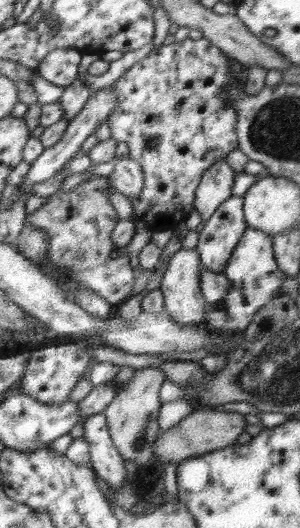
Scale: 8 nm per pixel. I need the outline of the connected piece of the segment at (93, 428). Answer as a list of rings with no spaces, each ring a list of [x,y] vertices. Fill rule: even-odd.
[[[103,411],[96,416],[86,418],[82,439],[86,440],[91,448],[91,461],[89,466],[95,471],[95,475],[98,475],[100,479],[104,479],[104,483],[108,485],[109,489],[119,489],[125,482],[127,476],[127,471],[124,465],[125,461],[112,441],[107,426],[107,419]]]

